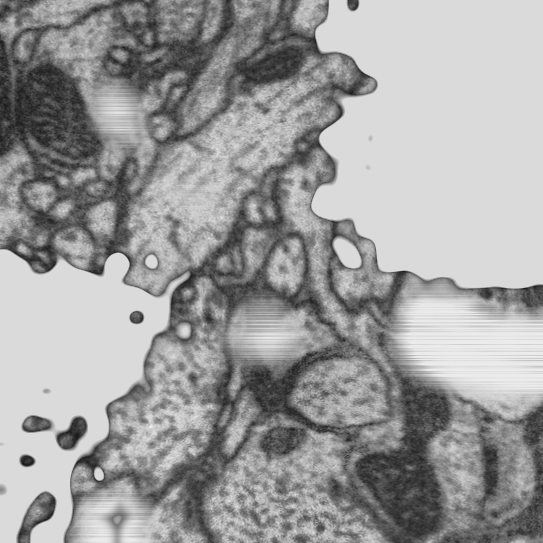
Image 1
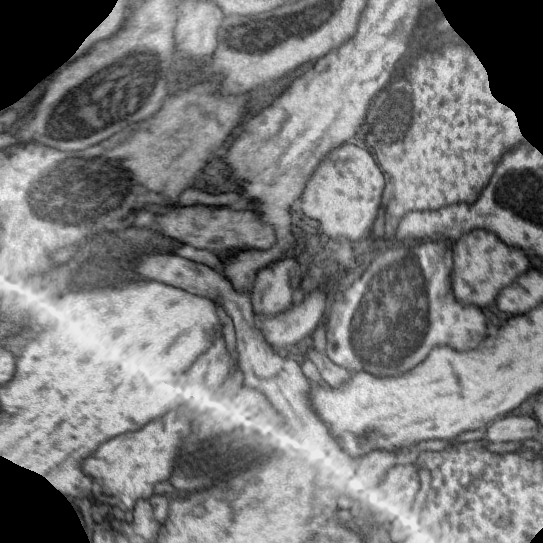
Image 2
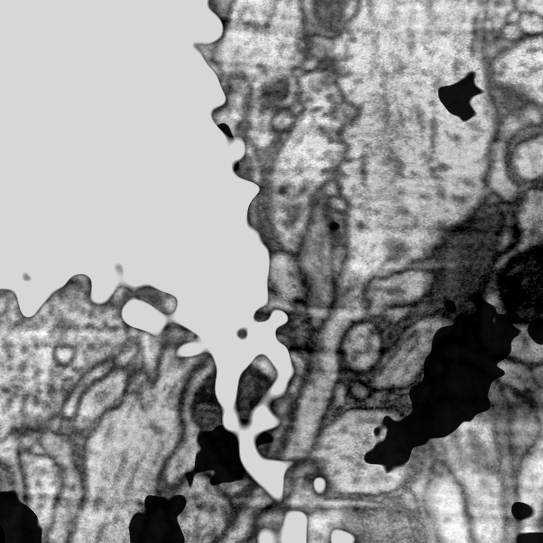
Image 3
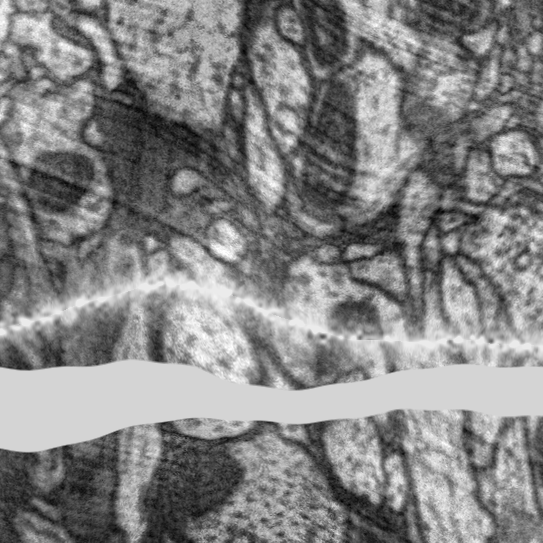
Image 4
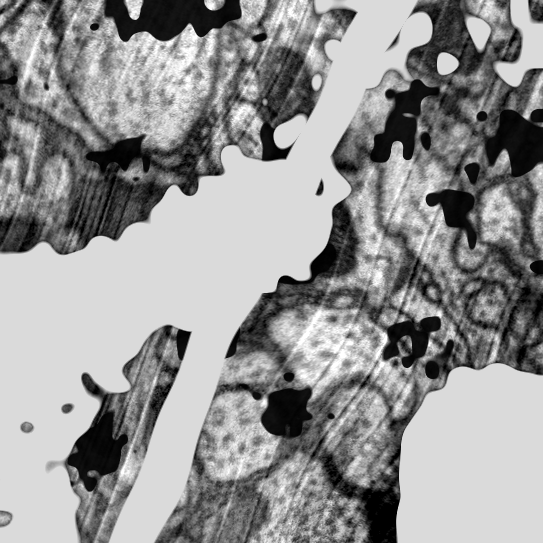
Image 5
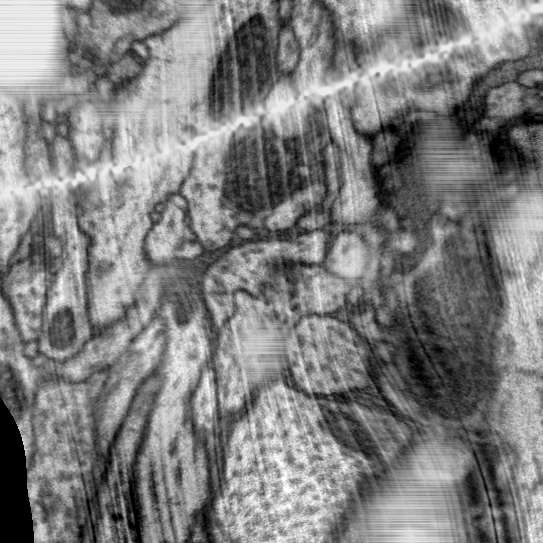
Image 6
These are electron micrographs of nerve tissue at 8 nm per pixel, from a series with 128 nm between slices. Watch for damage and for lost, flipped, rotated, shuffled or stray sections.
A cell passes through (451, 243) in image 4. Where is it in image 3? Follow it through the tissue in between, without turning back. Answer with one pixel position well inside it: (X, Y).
(131, 349)

